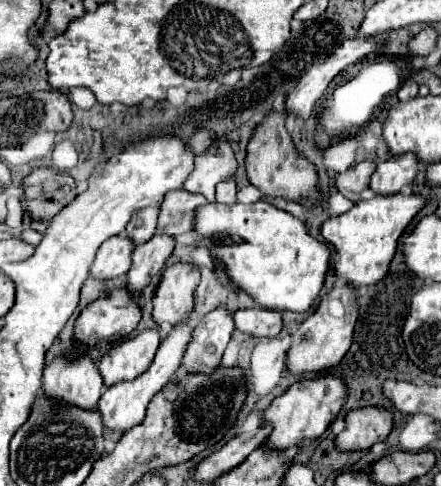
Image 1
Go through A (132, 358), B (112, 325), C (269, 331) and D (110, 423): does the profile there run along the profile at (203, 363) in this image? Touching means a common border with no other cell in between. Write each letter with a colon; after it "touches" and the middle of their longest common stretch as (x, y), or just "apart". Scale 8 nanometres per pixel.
A: apart
B: apart
C: touches (233, 322)
D: touches (184, 350)

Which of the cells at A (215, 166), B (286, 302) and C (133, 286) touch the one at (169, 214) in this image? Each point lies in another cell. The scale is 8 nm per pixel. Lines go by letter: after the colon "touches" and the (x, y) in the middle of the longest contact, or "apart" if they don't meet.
A: touches (196, 193)
B: touches (194, 214)
C: touches (165, 234)

